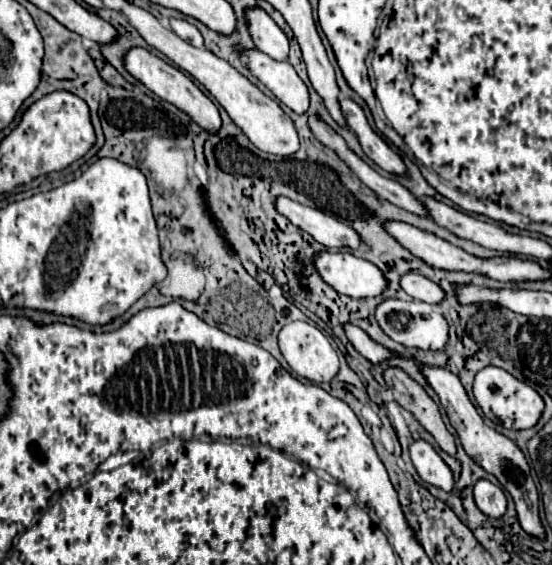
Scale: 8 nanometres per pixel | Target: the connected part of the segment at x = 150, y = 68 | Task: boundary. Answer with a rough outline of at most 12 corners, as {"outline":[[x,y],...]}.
{"outline":[[143,47],[125,69],[163,101],[215,133],[217,107],[177,67]]}

